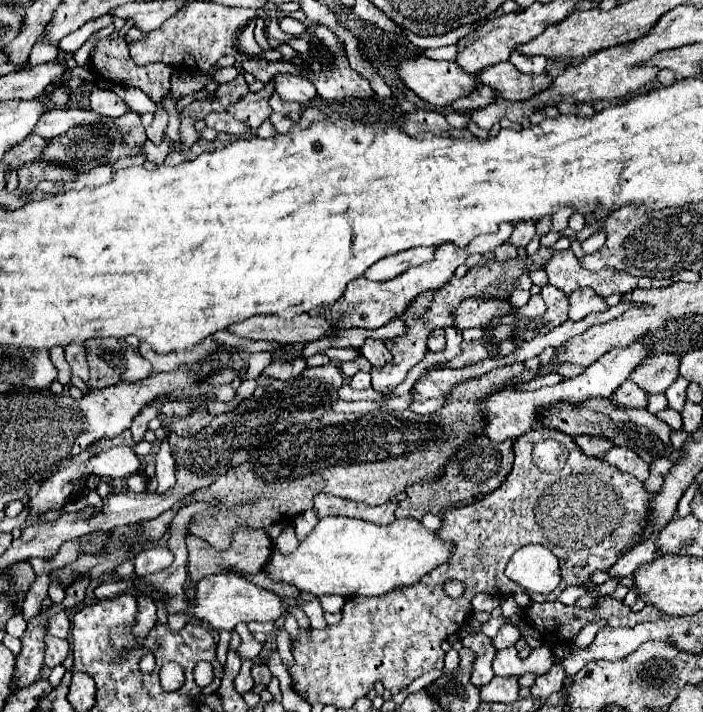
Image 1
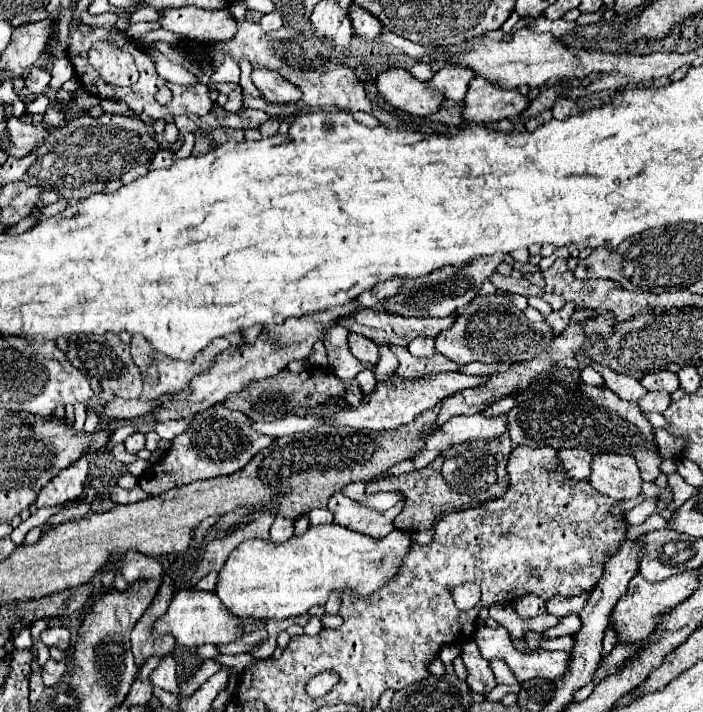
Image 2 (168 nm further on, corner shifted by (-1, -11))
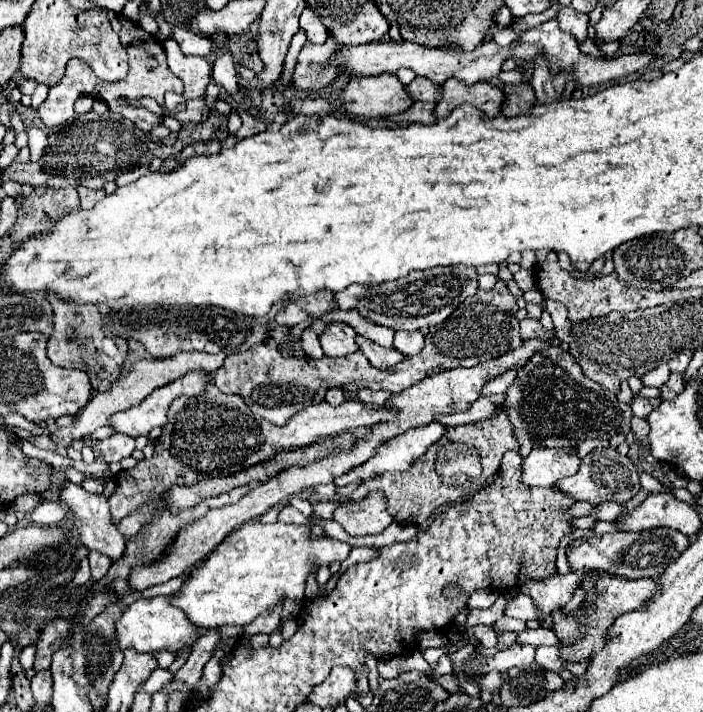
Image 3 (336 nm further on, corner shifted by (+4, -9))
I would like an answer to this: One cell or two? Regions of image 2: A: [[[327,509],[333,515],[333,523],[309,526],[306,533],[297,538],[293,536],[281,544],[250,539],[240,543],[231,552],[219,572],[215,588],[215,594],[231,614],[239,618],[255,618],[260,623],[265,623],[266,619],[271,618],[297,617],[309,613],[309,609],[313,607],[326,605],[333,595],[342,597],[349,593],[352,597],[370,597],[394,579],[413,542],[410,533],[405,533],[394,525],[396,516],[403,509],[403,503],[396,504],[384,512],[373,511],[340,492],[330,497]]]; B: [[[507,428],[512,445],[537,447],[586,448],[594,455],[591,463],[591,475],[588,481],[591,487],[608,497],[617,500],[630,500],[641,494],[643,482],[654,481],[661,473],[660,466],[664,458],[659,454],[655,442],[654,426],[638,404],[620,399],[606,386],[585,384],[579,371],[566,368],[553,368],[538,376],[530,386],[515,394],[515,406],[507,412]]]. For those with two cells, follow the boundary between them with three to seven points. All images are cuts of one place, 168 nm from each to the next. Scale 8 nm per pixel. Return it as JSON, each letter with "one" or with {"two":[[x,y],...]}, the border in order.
{"A":{"two":[[333,522],[376,538],[383,537],[394,527]]},"B":{"two":[[594,455],[602,453],[630,454],[635,459],[643,481]]}}

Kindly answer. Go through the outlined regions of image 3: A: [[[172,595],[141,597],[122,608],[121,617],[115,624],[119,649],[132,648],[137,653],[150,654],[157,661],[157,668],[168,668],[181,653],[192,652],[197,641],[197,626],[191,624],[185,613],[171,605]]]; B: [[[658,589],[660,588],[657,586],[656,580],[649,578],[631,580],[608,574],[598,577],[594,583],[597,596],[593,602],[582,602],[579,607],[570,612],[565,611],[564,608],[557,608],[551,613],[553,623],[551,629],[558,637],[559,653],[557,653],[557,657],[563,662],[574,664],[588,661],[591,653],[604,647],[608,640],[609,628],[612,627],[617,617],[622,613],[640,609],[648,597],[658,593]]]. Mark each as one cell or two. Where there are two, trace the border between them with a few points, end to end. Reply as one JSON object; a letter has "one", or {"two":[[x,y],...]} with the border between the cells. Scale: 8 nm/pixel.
{"A":{"two":[[192,645],[189,644],[173,650],[159,648],[150,654]]},"B":"one"}

